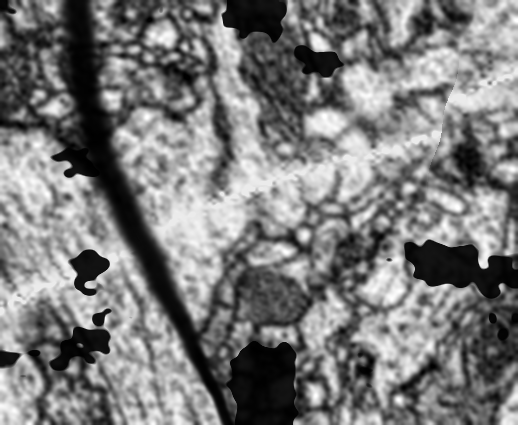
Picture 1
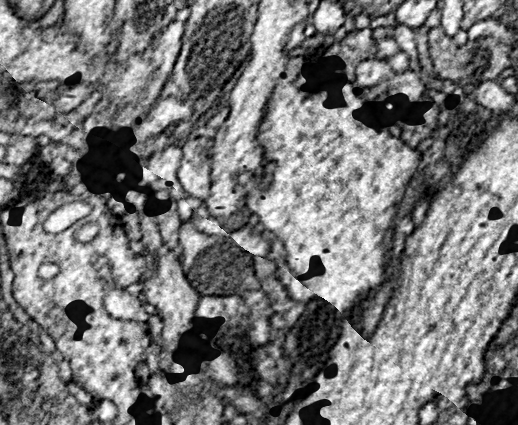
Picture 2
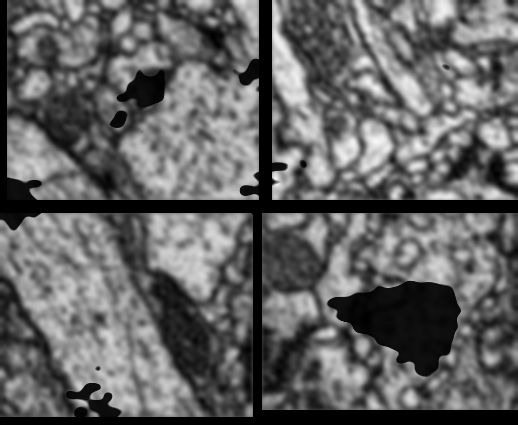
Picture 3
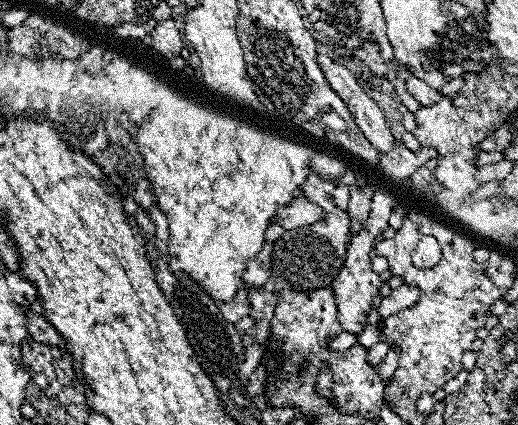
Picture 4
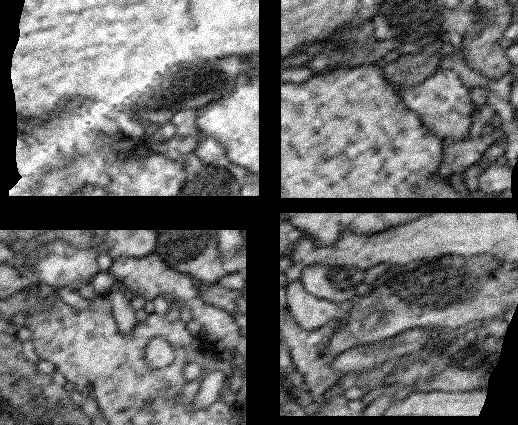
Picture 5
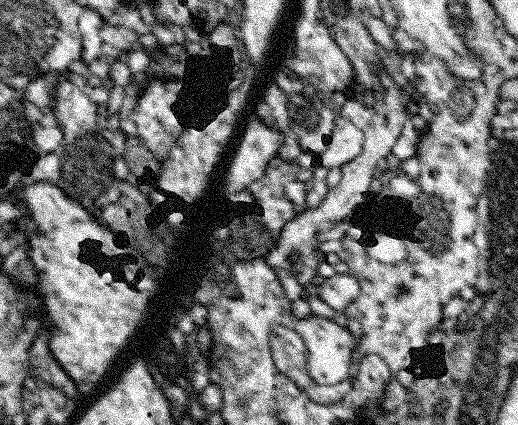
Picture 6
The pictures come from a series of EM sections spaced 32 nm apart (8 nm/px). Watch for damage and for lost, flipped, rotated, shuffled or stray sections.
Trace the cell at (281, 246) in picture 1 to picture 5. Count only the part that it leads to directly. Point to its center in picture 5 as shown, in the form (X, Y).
(228, 238)

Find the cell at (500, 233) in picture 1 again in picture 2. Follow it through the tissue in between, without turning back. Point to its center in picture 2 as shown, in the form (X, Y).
(103, 355)

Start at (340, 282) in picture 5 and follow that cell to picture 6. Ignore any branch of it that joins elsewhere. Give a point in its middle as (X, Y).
(312, 121)

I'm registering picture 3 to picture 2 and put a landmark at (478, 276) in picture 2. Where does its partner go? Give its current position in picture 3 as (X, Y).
(48, 269)

